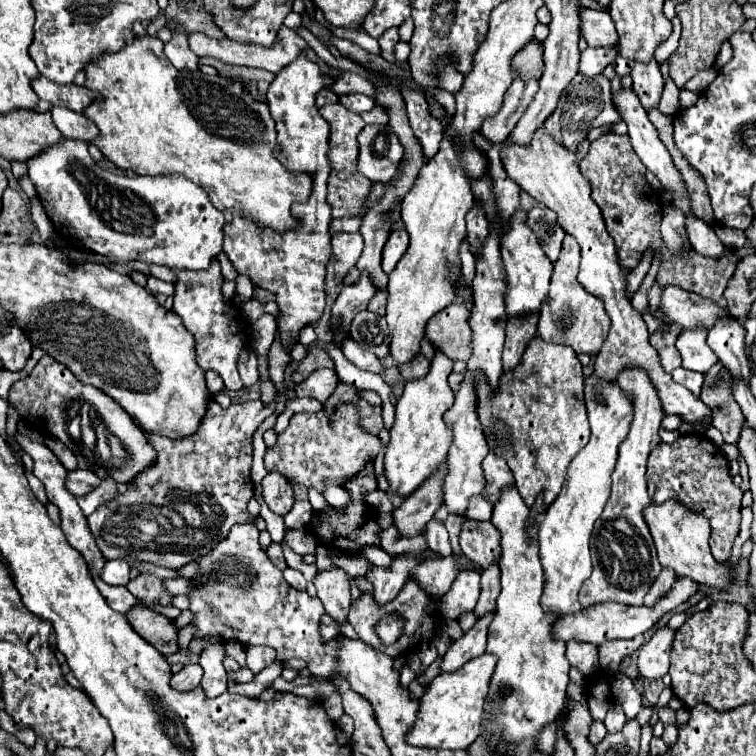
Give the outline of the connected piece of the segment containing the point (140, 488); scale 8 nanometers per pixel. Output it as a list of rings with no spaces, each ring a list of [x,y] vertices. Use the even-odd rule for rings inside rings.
[[[214,400],[208,406],[208,412],[198,428],[196,434],[180,440],[170,440],[162,436],[148,434],[148,440],[158,452],[156,464],[146,468],[140,476],[136,476],[130,484],[126,494],[118,494],[108,504],[98,506],[88,516],[88,528],[102,550],[106,560],[126,558],[132,556],[140,562],[150,562],[164,568],[182,568],[188,562],[194,562],[206,556],[220,540],[224,540],[234,524],[254,524],[256,518],[248,514],[246,504],[254,496],[254,486],[250,480],[252,468],[252,436],[256,428],[274,412],[272,406],[264,406],[260,400],[244,402],[244,404],[230,404],[230,408],[222,408]],[[176,512],[182,516],[184,526],[176,528],[170,522],[170,514]]]

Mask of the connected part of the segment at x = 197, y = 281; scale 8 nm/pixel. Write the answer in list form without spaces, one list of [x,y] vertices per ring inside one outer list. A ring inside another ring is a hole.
[[[212,262],[208,270],[178,270],[178,282],[174,292],[174,312],[182,318],[182,324],[186,330],[190,330],[196,338],[196,360],[202,370],[216,370],[226,390],[238,392],[242,390],[242,380],[236,370],[238,354],[250,346],[248,340],[248,328],[246,324],[240,324],[238,310],[230,300],[224,300],[220,294],[220,286],[224,282],[220,274],[220,264]]]

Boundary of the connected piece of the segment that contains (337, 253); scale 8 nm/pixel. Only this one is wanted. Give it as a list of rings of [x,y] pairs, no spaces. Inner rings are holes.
[[[358,232],[332,234],[332,254],[326,272],[326,286],[340,286],[346,272],[358,262],[362,254],[362,236]]]

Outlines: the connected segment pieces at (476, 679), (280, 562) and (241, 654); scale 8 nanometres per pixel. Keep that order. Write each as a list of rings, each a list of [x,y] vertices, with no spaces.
[[[484,652],[466,662],[458,672],[438,674],[428,684],[420,700],[418,720],[408,734],[408,742],[424,748],[448,748],[448,750],[468,748],[482,732],[484,702],[488,696],[488,686],[494,674],[496,660],[498,658],[494,658],[494,654]]]
[[[270,544],[270,548],[268,548],[268,558],[270,558],[270,562],[278,568],[278,570],[286,570],[286,560],[284,560],[284,554],[282,554],[282,548],[280,548],[280,544]]]
[[[238,640],[224,642],[224,652],[228,656],[232,656],[240,664],[240,668],[246,668],[246,650],[244,650],[244,646]]]

